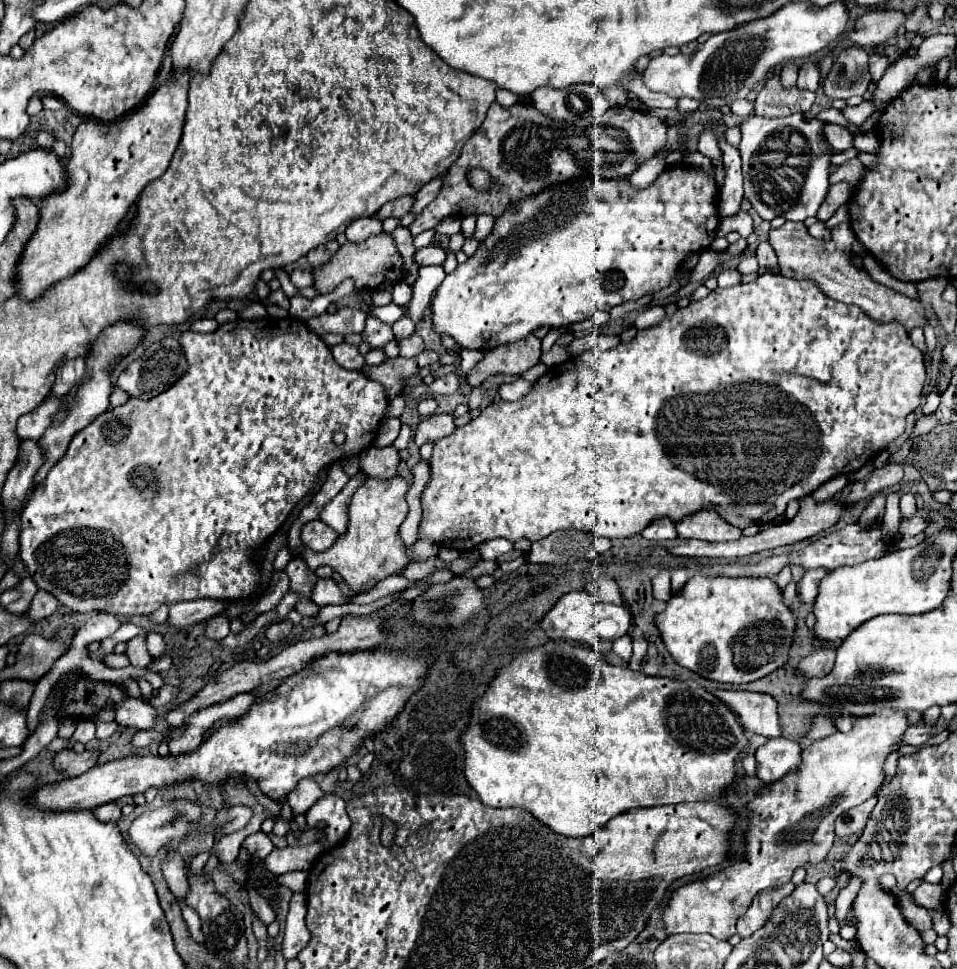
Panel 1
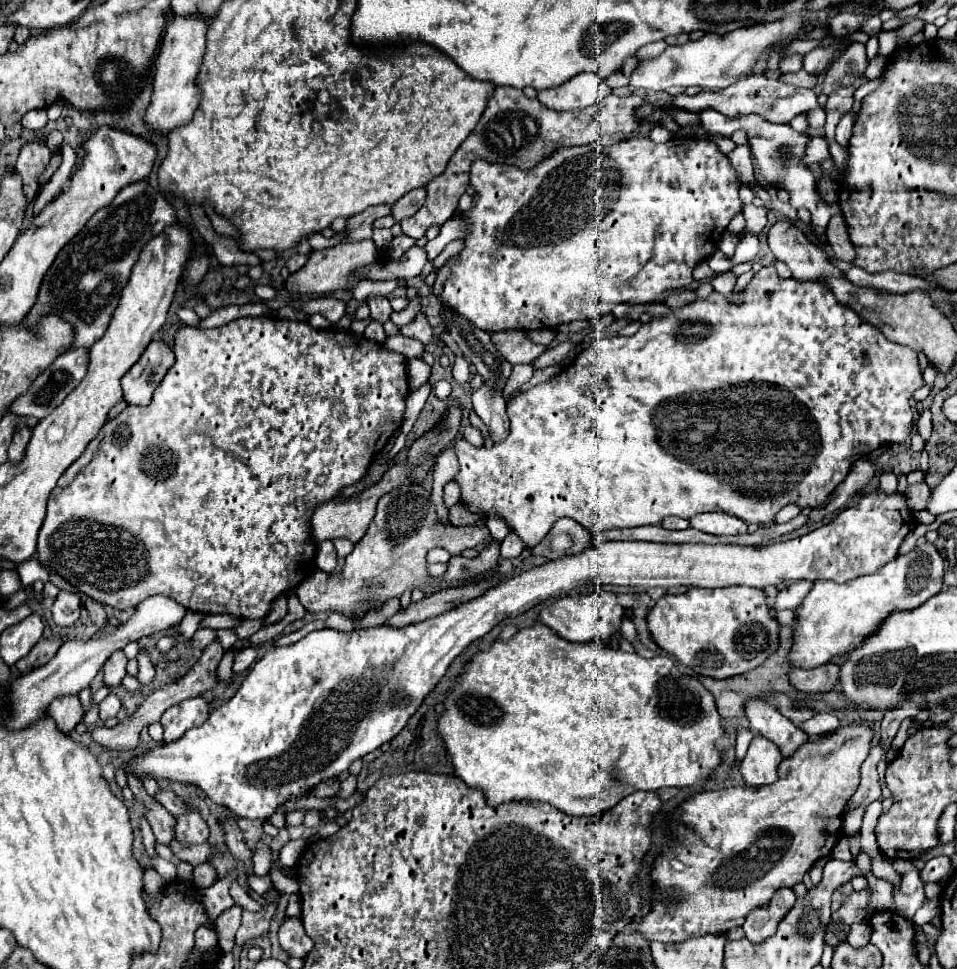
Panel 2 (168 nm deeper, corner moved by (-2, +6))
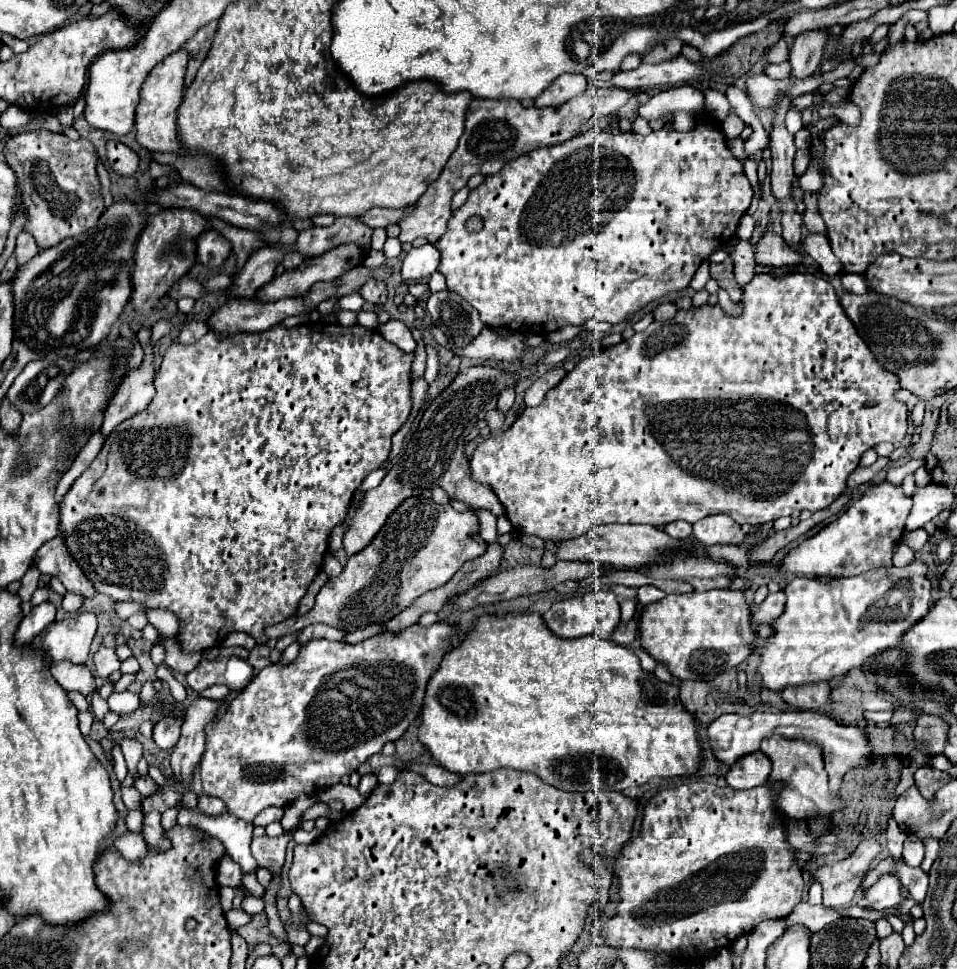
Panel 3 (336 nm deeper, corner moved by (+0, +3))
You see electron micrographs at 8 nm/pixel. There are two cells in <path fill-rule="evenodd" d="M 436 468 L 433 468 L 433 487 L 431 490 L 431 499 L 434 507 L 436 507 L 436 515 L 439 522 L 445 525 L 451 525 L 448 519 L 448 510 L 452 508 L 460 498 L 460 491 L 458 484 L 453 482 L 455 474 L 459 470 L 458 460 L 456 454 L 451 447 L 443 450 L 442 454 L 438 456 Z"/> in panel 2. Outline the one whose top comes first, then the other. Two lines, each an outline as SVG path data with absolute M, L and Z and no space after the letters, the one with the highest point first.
M451 447L447 450L443 450L442 454L438 456L438 462L436 468L433 468L433 487L431 490L431 499L433 500L434 507L436 507L436 515L439 518L439 522L445 523L445 525L451 525L448 519L448 510L444 504L443 489L447 482L453 481L455 474L459 470L458 460L456 454Z
M449 481L445 484L443 489L443 499L446 508L452 508L460 498L460 491L458 484L453 481Z

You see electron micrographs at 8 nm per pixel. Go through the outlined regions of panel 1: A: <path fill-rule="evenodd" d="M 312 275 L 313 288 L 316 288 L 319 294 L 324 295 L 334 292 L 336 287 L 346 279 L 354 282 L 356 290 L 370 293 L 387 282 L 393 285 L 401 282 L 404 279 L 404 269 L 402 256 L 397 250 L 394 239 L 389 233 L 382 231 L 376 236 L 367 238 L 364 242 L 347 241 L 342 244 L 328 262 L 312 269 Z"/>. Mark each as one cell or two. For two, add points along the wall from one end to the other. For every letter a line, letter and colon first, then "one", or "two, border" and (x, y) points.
A: one

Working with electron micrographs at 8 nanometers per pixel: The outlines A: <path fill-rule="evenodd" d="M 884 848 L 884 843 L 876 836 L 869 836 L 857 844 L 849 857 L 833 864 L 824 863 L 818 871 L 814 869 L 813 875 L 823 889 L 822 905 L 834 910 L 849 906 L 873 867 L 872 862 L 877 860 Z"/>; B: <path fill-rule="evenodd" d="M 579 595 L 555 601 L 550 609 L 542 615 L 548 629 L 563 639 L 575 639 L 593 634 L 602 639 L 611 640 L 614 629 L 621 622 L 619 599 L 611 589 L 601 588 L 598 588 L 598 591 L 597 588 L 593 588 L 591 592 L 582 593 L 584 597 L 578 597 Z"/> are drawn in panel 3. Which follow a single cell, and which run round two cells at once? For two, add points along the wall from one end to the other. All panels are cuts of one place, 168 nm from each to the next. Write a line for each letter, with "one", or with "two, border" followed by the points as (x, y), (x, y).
A: one
B: one

